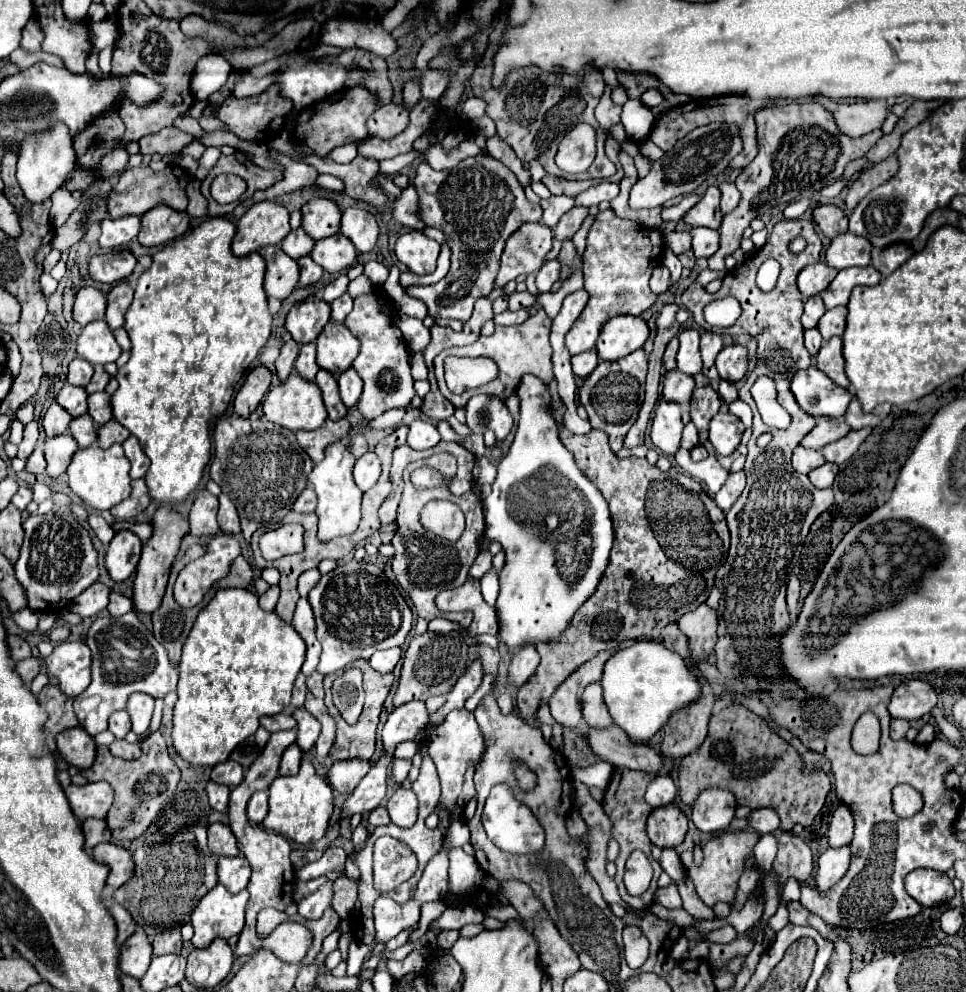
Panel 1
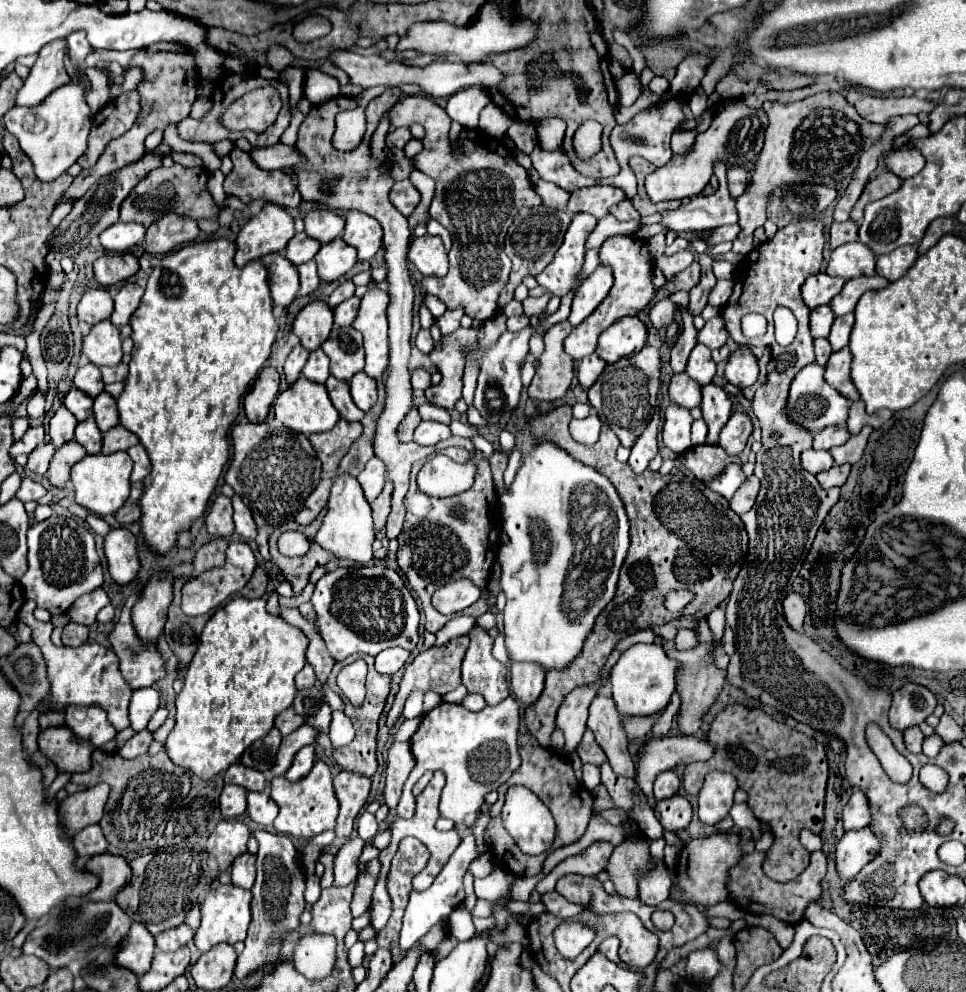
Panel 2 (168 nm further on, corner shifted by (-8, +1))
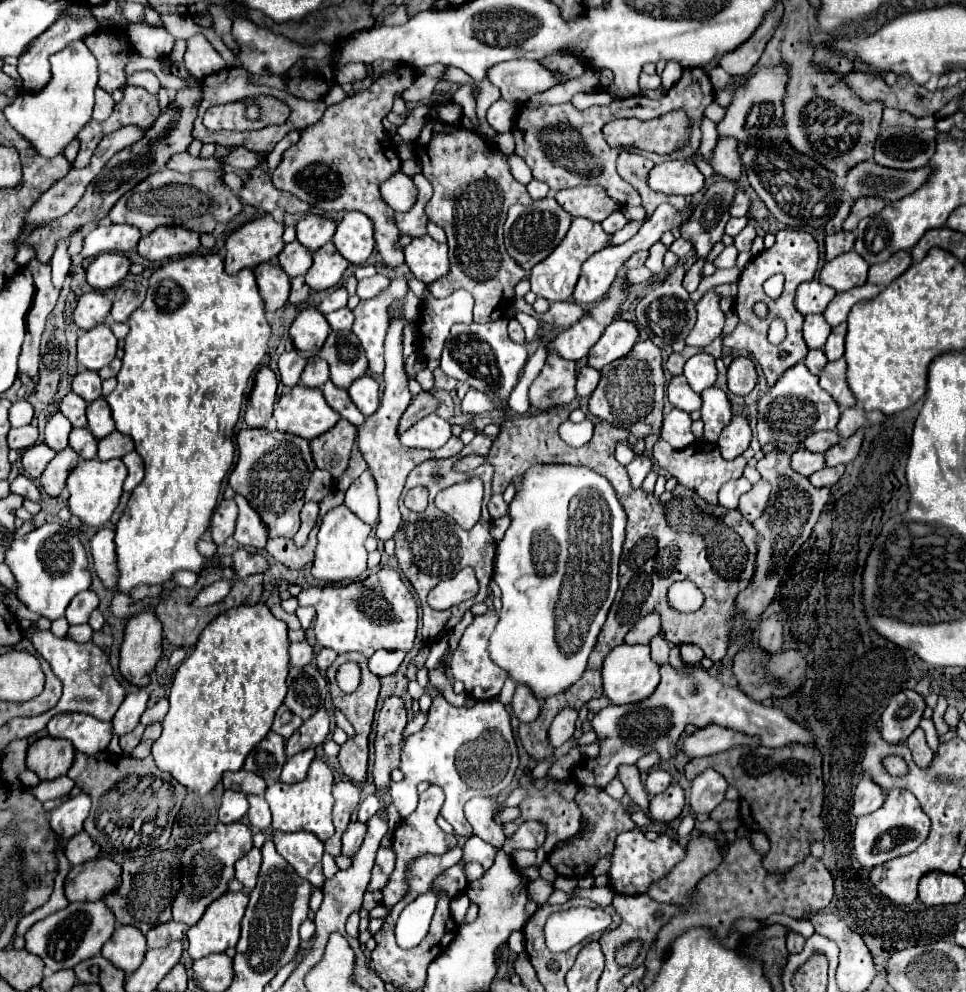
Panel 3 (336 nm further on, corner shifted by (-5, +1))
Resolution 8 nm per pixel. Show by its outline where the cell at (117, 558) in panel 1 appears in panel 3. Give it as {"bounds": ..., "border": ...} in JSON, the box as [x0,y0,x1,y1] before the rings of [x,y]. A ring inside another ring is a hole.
{"bounds":[90,528,120,588],"border":[[[100,528],[90,542],[90,552],[94,558],[94,568],[98,578],[108,588],[116,588],[116,580],[120,578],[120,570],[116,568],[116,546],[114,546],[114,530]]]}

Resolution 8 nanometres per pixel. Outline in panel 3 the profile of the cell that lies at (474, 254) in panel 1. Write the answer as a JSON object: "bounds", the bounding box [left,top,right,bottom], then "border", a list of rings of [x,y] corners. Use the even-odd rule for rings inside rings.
{"bounds":[416,120,532,324],"border":[[[428,120],[418,136],[416,158],[422,164],[422,174],[434,186],[434,196],[426,206],[426,214],[434,224],[444,228],[444,232],[448,236],[448,248],[450,248],[450,272],[444,278],[438,278],[436,282],[432,282],[428,286],[430,294],[434,298],[446,298],[454,290],[466,288],[476,300],[474,322],[484,324],[484,322],[492,322],[492,320],[502,318],[506,314],[506,308],[514,302],[514,286],[528,276],[508,256],[508,252],[504,248],[504,240],[502,240],[502,226],[504,226],[506,210],[510,208],[510,204],[516,204],[516,202],[518,204],[532,204],[532,198],[530,198],[526,186],[514,180],[510,166],[508,166],[508,160],[506,160],[506,154],[502,154],[494,144],[490,144],[488,140],[478,136],[476,132],[462,128],[460,124],[448,126],[444,122]]]}

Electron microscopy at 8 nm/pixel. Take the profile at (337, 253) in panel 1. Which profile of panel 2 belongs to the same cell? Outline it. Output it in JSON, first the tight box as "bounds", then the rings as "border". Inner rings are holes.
{"bounds":[315,238,357,282],"border":[[[335,238],[333,242],[321,246],[321,250],[315,254],[315,262],[319,278],[323,282],[333,282],[355,266],[357,254],[355,248],[347,246],[341,238]]]}

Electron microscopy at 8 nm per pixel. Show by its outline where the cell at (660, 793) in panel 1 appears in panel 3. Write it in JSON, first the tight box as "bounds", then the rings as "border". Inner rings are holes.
{"bounds":[646,768,672,796],"border":[[[656,768],[656,770],[648,772],[648,778],[646,778],[646,790],[648,790],[650,796],[656,796],[656,794],[662,794],[662,792],[670,786],[670,782],[672,782],[670,772]]]}

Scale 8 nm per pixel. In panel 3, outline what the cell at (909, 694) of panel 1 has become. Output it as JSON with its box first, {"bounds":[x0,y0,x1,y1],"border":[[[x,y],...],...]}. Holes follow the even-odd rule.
{"bounds":[880,690,924,742],"border":[[[914,690],[894,694],[880,718],[882,738],[888,742],[904,742],[918,728],[924,708],[924,698]]]}

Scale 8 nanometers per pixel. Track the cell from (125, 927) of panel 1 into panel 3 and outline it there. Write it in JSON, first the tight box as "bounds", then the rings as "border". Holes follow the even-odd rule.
{"bounds":[26,900,116,972],"border":[[[104,900],[96,902],[76,902],[68,904],[64,910],[58,910],[56,914],[36,922],[26,932],[26,950],[40,956],[52,972],[62,968],[74,968],[78,962],[84,962],[88,958],[94,958],[100,954],[100,948],[114,932],[116,918],[112,910],[104,904]]]}

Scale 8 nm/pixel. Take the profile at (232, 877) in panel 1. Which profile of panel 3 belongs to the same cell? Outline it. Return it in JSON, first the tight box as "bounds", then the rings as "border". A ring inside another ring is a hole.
{"bounds":[236,848,260,892],"border":[[[252,848],[246,856],[236,862],[236,880],[244,886],[246,892],[252,892],[256,886],[256,876],[260,870],[260,850]]]}

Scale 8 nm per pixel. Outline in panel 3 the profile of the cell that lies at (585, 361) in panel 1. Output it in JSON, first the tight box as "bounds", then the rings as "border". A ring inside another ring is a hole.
{"bounds":[576,366,600,398],"border":[[[582,366],[580,372],[578,372],[578,382],[576,382],[576,392],[578,392],[578,396],[586,396],[586,398],[588,398],[588,396],[594,392],[598,380],[600,380],[600,372],[598,372],[596,368],[592,368],[592,366]]]}

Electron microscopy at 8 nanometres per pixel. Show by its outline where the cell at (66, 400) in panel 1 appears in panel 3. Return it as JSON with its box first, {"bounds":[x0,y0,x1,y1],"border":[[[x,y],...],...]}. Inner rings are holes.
{"bounds":[60,392,86,426],"border":[[[70,392],[60,402],[60,412],[72,422],[72,426],[86,426],[86,402],[78,394]]]}

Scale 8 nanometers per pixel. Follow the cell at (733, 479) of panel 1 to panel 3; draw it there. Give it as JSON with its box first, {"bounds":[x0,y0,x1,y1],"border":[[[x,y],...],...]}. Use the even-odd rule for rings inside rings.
{"bounds":[738,480,770,522],"border":[[[758,480],[746,494],[740,496],[738,510],[742,512],[742,516],[748,522],[754,522],[764,512],[764,506],[768,502],[768,494],[770,494],[770,484],[764,480]]]}

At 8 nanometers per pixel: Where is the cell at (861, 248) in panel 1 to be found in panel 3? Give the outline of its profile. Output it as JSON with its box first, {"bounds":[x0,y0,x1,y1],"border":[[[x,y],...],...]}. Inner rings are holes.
{"bounds":[820,250,870,292],"border":[[[850,250],[848,254],[840,254],[840,258],[834,258],[824,264],[820,272],[820,282],[832,286],[838,292],[844,292],[864,284],[868,276],[868,268],[870,268],[868,262],[864,262],[860,254]]]}

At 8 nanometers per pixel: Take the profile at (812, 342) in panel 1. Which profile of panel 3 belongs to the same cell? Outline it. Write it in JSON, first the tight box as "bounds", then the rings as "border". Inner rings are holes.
{"bounds":[806,350,826,374],"border":[[[810,350],[806,356],[806,366],[812,374],[820,374],[820,370],[826,366],[826,354],[824,350]]]}

